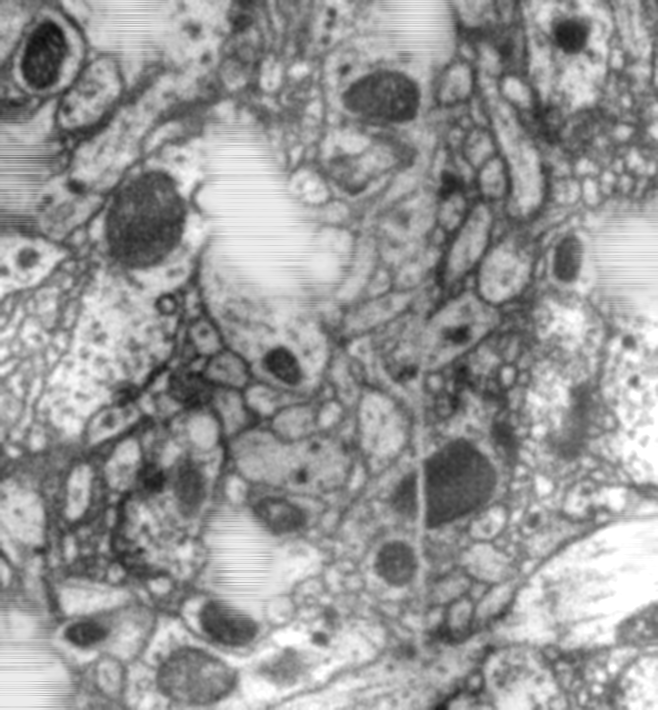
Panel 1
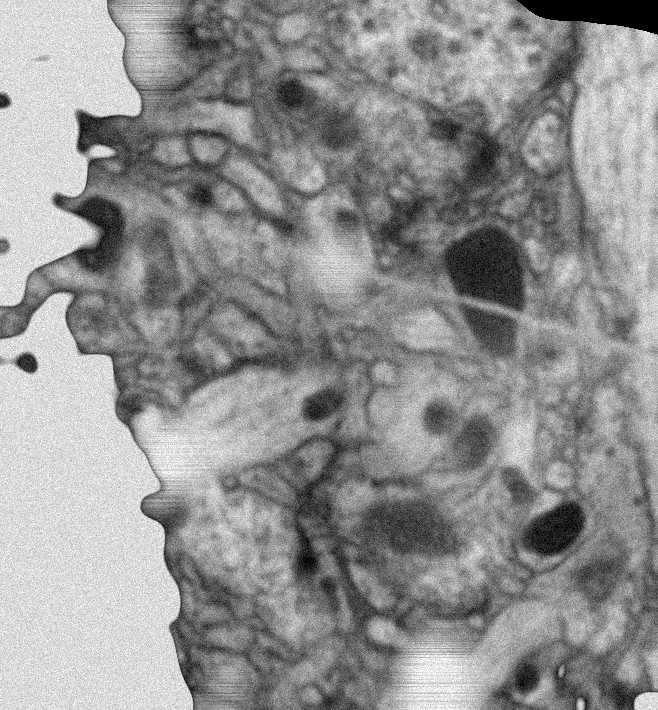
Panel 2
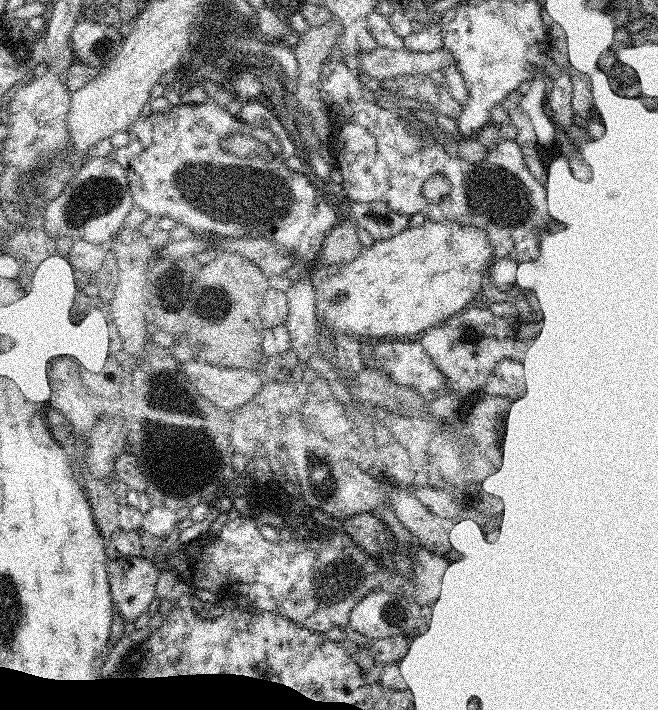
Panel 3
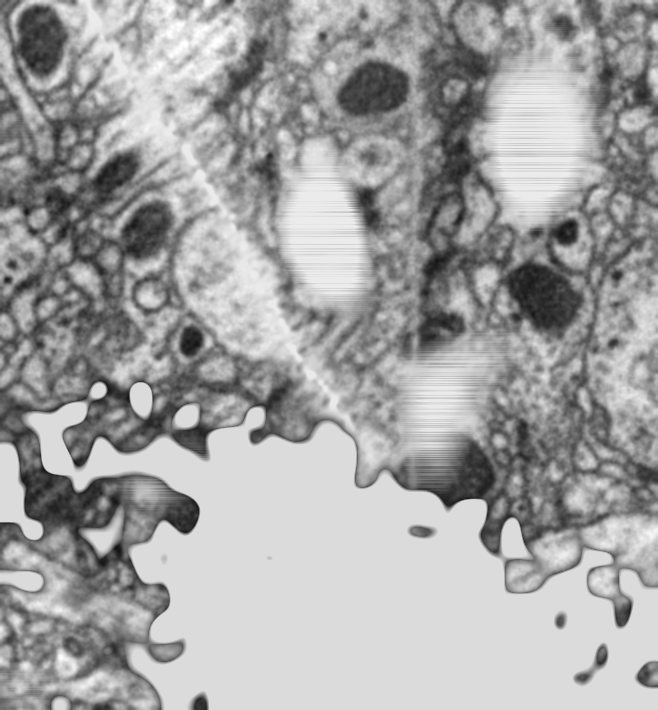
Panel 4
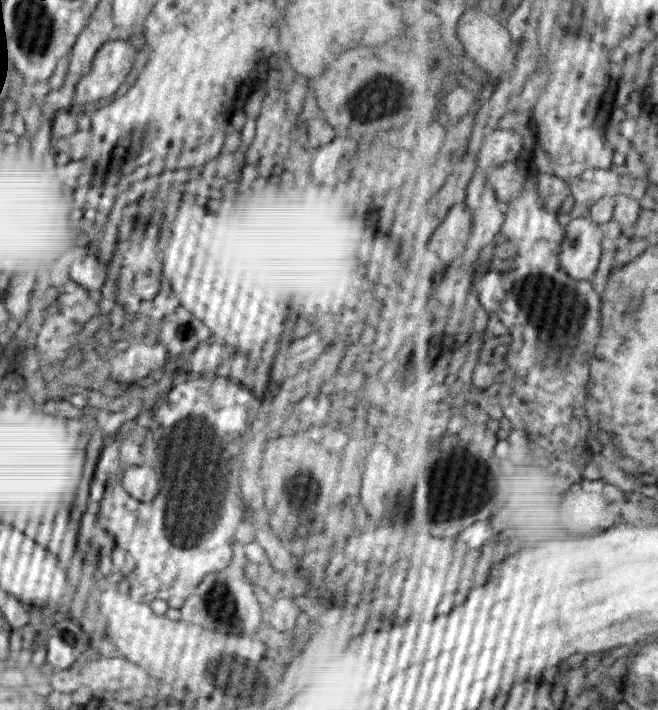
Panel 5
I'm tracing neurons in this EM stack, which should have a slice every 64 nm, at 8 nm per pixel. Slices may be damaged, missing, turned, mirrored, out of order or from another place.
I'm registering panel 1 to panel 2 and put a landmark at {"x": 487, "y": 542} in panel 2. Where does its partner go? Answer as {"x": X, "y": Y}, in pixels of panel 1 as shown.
{"x": 194, "y": 559}

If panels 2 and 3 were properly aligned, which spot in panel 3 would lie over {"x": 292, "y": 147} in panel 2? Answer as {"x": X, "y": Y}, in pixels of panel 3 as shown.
{"x": 385, "y": 559}

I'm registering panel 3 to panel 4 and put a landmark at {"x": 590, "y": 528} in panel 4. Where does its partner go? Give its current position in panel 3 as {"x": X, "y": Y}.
{"x": 99, "y": 582}

